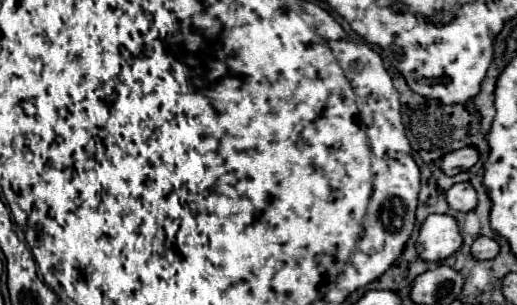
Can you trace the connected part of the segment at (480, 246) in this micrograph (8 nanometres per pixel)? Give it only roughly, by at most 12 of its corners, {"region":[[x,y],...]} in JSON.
{"region":[[478,237],[472,245],[476,259],[494,259],[500,253],[496,239]]}

